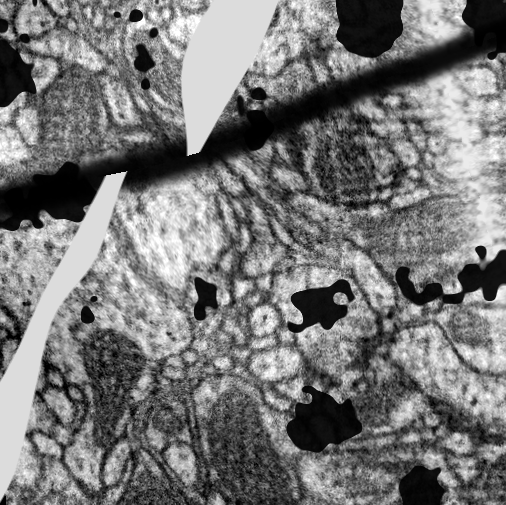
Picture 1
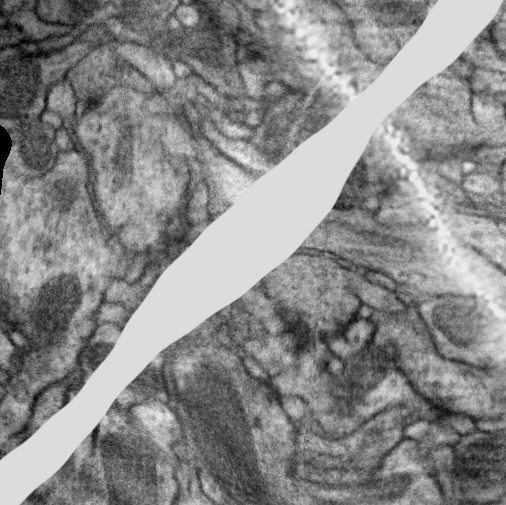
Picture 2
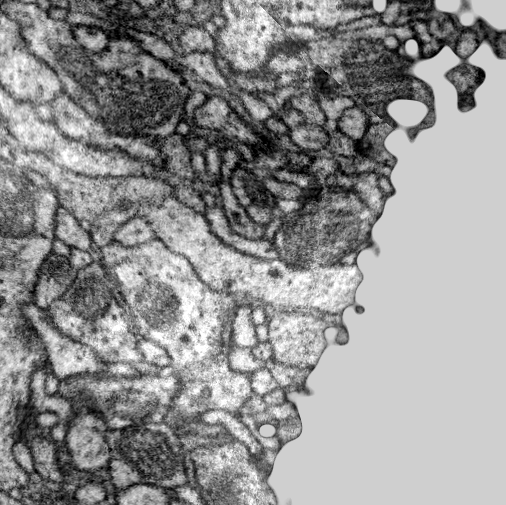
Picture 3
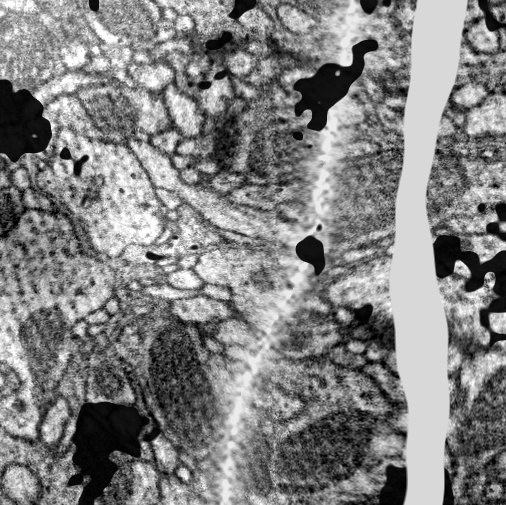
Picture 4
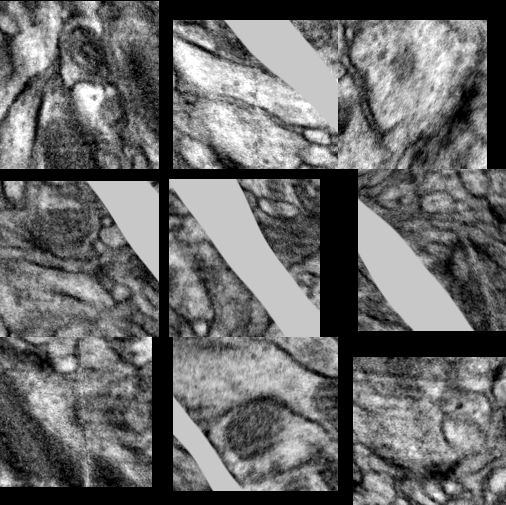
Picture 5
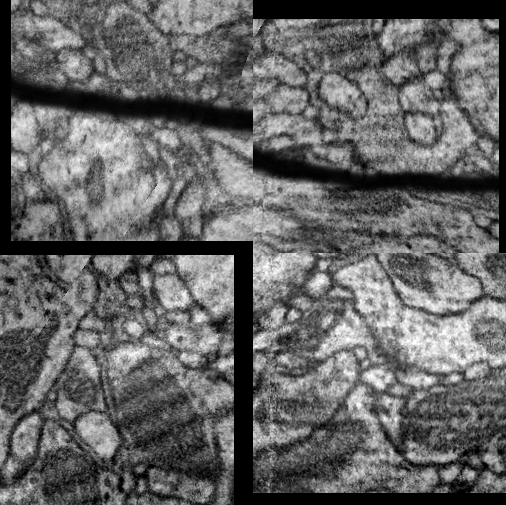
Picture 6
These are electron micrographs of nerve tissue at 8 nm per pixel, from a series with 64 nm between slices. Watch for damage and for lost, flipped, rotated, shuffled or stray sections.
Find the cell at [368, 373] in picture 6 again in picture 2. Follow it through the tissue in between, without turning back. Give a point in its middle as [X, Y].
[417, 430]

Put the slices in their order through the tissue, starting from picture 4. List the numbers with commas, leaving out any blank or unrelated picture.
4, 1, 6, 2, 5, 3

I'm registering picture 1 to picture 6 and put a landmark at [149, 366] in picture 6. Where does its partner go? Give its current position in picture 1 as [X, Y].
[237, 404]

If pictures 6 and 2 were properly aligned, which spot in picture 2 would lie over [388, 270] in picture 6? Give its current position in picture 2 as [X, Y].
[431, 323]

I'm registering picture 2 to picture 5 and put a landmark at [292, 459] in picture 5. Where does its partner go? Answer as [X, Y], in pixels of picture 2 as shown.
[501, 365]

